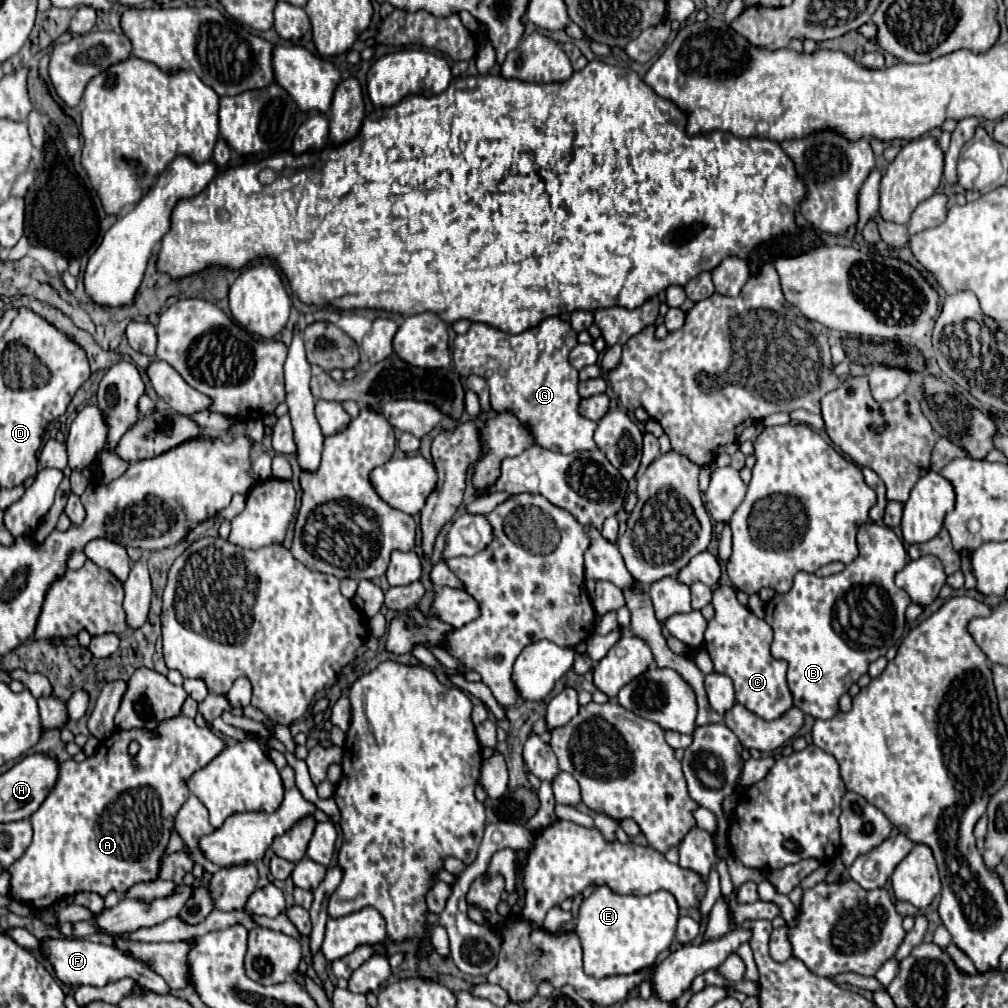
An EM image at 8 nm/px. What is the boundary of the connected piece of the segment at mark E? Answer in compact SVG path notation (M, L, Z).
M599 885L579 905L575 927L583 945L585 973L591 977L609 977L649 967L673 943L677 919L679 907L669 891L657 891L649 897L627 897L613 893L609 885Z

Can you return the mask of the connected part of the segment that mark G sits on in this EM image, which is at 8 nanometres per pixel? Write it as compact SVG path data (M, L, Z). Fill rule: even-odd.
M547 317L537 327L531 327L517 335L505 333L501 329L493 329L491 325L485 325L485 323L473 323L465 335L455 337L453 363L455 363L455 371L463 377L469 377L469 375L483 377L491 387L491 409L495 413L505 411L505 409L515 411L515 415L523 423L531 425L537 445L541 445L549 451L573 453L573 451L597 447L593 441L597 423L581 417L577 411L577 405L581 401L581 397L577 393L579 371L573 369L569 363L569 351L575 345L577 345L577 333L571 329L571 325L567 321L561 321L559 317Z

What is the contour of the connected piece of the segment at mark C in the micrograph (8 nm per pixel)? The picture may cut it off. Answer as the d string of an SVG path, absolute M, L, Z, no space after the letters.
M719 585L713 591L711 605L715 607L715 617L709 621L705 631L705 649L709 651L715 671L731 677L735 685L735 699L745 709L765 721L783 717L793 707L793 695L785 685L785 661L777 661L769 653L773 629L737 601L733 587Z

